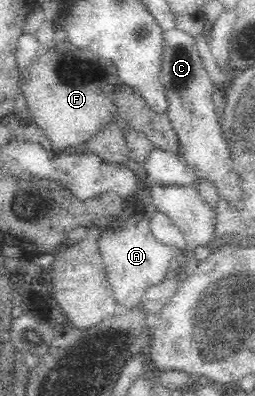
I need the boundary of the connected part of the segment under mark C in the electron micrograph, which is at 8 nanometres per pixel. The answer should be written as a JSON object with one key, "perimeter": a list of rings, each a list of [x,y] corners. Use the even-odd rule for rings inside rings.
{"perimeter":[[[173,27],[161,29],[159,33],[159,69],[158,80],[162,82],[168,97],[170,112],[168,118],[179,134],[179,141],[187,165],[190,165],[198,175],[210,177],[218,187],[220,195],[230,201],[235,201],[239,195],[237,188],[237,173],[239,172],[230,159],[227,148],[233,145],[223,142],[217,130],[215,113],[210,94],[214,85],[209,80],[203,59],[199,56],[196,38],[185,31]]]}

